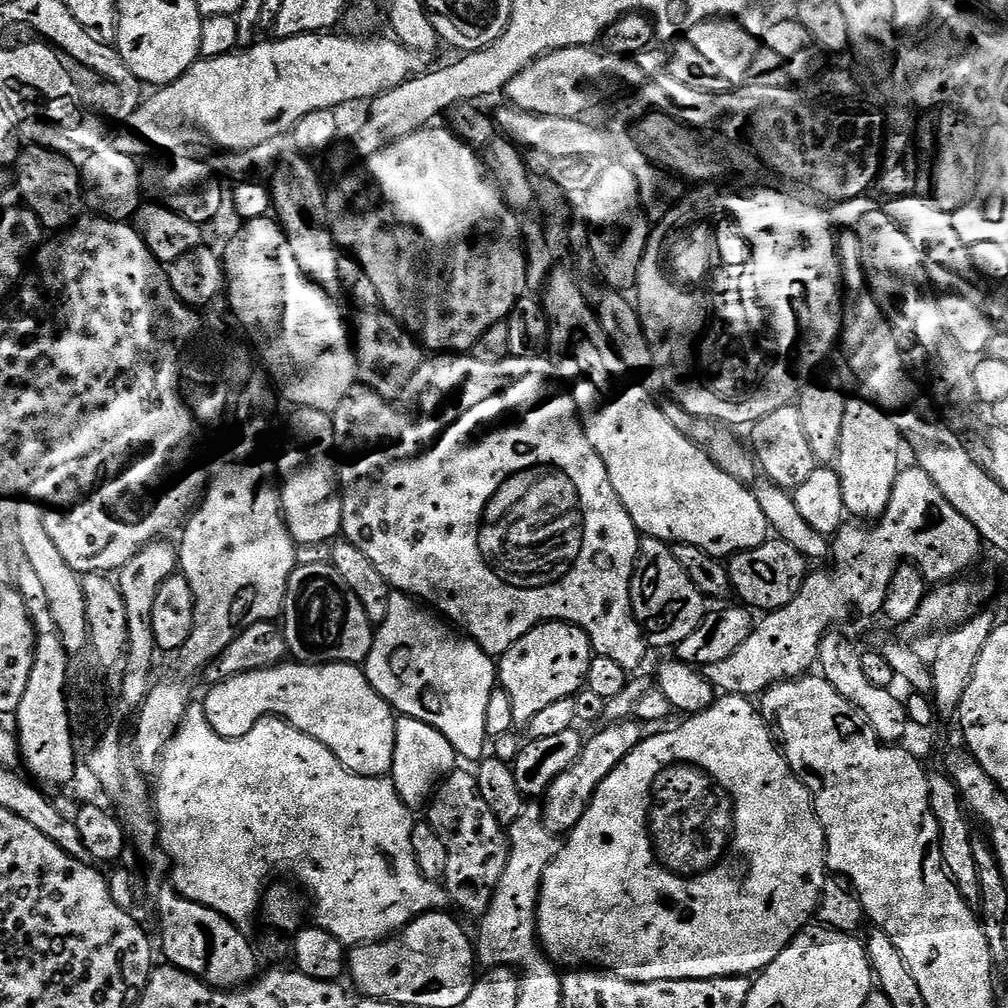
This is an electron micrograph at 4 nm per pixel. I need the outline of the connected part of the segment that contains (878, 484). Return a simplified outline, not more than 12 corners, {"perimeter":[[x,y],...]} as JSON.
{"perimeter":[[846,399],[834,467],[845,513],[875,522],[902,441],[871,399]]}

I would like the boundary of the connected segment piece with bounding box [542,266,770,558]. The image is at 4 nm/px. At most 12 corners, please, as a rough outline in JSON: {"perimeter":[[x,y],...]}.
{"perimeter":[[585,285],[542,289],[556,376],[637,532],[769,539],[747,483],[631,380]]}

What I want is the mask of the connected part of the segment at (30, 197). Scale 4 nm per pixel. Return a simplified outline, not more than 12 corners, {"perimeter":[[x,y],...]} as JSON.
{"perimeter":[[28,146],[19,199],[48,230],[81,215],[82,172],[63,152]]}

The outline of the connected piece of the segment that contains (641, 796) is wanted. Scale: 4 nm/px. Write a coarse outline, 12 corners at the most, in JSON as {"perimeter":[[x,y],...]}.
{"perimeter":[[721,695],[606,774],[542,878],[553,961],[751,977],[824,831]]}

